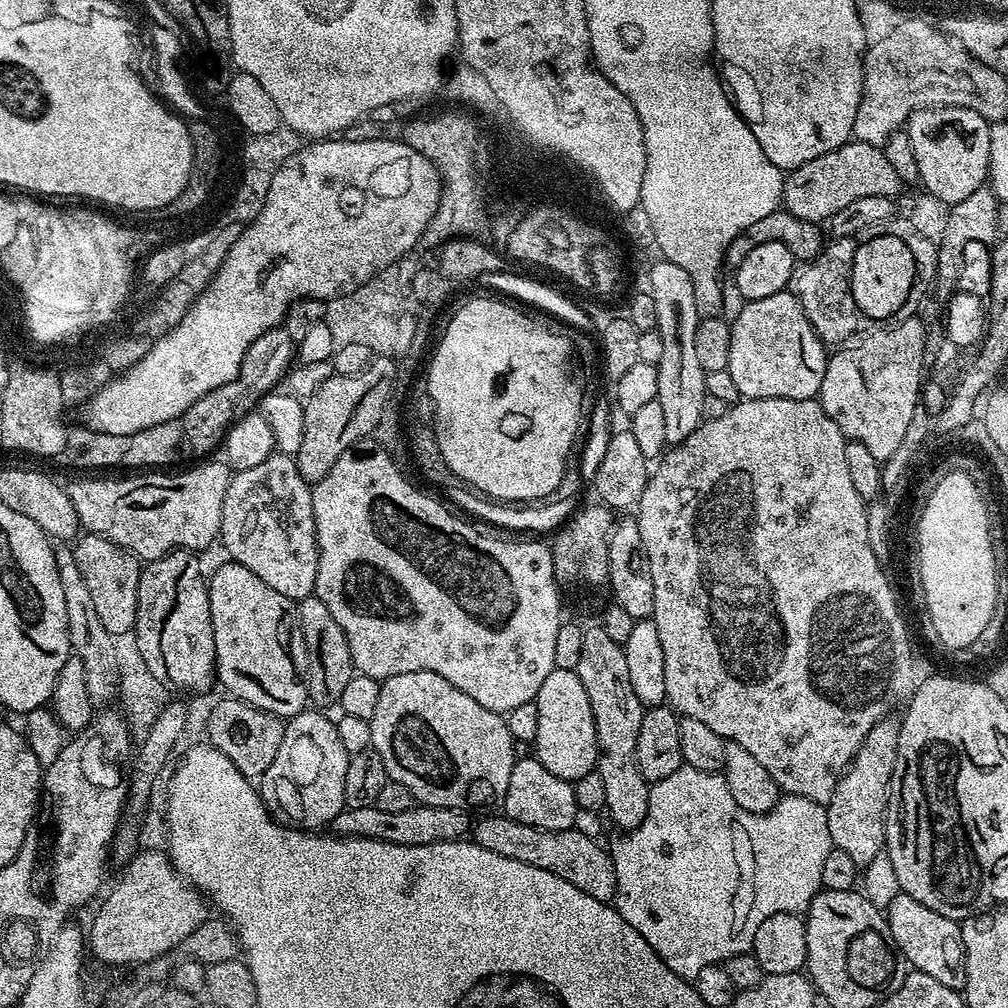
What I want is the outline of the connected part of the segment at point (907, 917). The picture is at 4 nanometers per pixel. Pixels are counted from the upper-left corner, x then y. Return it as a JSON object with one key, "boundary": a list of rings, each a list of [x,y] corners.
{"boundary":[[[903,894],[896,896],[886,909],[888,929],[892,941],[905,961],[922,974],[930,974],[930,978],[938,978],[946,986],[959,989],[964,975],[964,937],[960,932],[961,925],[949,916],[930,910],[930,906],[922,906],[914,898]]]}

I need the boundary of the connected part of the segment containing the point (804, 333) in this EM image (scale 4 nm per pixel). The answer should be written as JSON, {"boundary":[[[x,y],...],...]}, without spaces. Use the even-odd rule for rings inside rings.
{"boundary":[[[791,291],[770,294],[770,298],[747,301],[745,308],[731,321],[730,378],[738,385],[741,397],[794,398],[811,400],[819,397],[822,378],[830,355],[820,335],[806,318],[798,298]]]}

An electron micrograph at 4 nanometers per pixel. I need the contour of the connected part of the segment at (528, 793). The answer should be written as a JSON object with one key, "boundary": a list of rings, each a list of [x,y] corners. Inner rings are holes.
{"boundary":[[[535,758],[517,759],[510,770],[510,786],[506,786],[502,812],[514,822],[522,822],[522,826],[534,826],[538,830],[551,832],[573,827],[578,817],[572,784],[558,778],[558,774],[550,774],[550,770],[546,770],[546,766],[542,766],[542,762]]]}

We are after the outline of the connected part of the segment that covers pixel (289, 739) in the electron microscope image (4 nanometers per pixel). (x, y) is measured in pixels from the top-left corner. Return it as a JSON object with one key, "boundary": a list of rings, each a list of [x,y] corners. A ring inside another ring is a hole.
{"boundary":[[[305,710],[285,723],[282,746],[278,746],[270,770],[258,780],[264,803],[274,808],[276,803],[275,811],[280,811],[285,821],[305,830],[319,829],[319,824],[331,825],[332,819],[346,807],[346,766],[350,753],[338,738],[335,723],[320,712],[323,711]]]}

